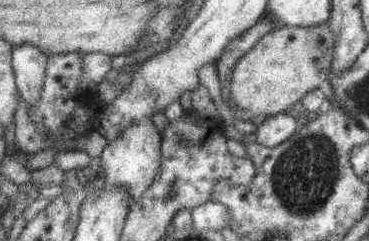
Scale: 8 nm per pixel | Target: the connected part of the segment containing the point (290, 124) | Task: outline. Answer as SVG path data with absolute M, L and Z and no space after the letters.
M283 112L268 116L254 132L255 143L269 148L277 146L289 138L296 131L295 128L297 128L297 122L289 114Z

